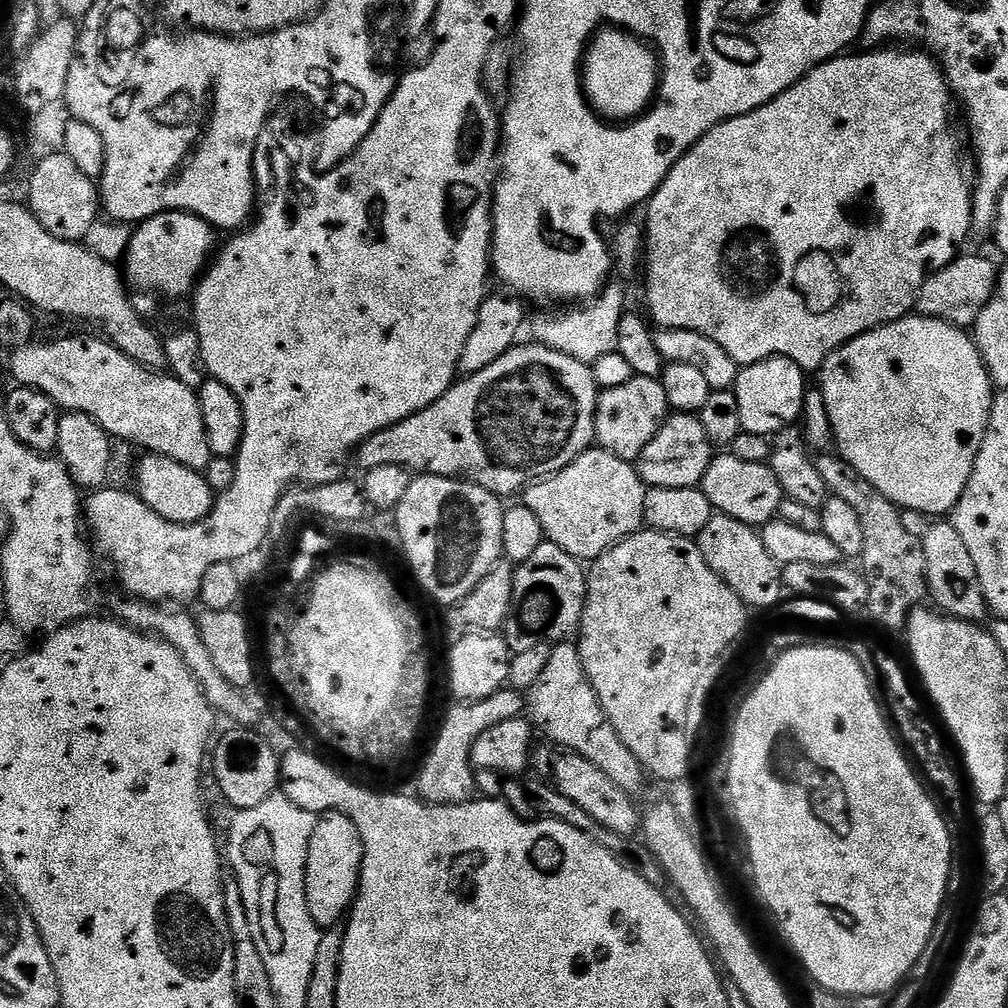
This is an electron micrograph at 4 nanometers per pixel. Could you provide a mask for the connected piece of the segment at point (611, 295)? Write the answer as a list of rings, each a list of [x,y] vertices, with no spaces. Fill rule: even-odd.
[[[615,282],[609,283],[604,291],[595,300],[585,303],[583,306],[572,306],[569,312],[564,312],[561,316],[548,316],[545,320],[540,320],[536,325],[526,326],[520,331],[520,340],[529,344],[544,344],[548,348],[558,350],[570,358],[578,358],[578,362],[594,366],[602,358],[606,358],[610,353],[616,351],[618,346],[618,326],[626,314],[624,308],[624,288]]]

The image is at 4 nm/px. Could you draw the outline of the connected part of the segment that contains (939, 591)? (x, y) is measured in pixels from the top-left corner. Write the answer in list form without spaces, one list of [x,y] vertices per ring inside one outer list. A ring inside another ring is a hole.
[[[903,509],[900,516],[902,526],[921,540],[927,568],[925,585],[929,597],[932,596],[935,602],[933,605],[943,615],[952,616],[956,620],[983,623],[985,616],[988,616],[988,607],[974,562],[971,561],[970,550],[967,549],[962,534],[949,521],[928,519],[920,511]]]

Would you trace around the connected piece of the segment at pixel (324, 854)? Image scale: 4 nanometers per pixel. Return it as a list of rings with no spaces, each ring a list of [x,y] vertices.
[[[328,812],[321,815],[314,826],[314,834],[310,838],[306,862],[306,906],[310,910],[310,918],[314,918],[314,922],[320,929],[332,929],[345,919],[360,887],[360,867],[363,865],[364,837],[358,830],[358,826],[354,826],[354,822],[343,816],[341,812]]]

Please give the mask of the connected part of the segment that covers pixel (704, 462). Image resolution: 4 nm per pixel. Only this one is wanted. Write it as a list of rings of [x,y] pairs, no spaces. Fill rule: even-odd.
[[[672,414],[654,434],[654,442],[642,450],[638,471],[648,488],[695,488],[703,485],[713,455],[714,445],[700,419],[692,414]]]

